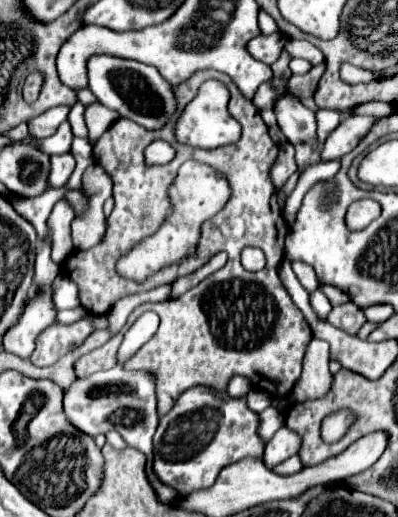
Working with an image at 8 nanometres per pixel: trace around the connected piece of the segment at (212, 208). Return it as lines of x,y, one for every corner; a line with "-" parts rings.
188,160
180,166
178,176
170,186
170,198
174,204
174,212
162,224
162,228
154,236
146,236
142,242
138,242
138,246
134,246
128,254
120,258
120,274
124,278
144,282
146,278
150,278
150,274
186,260
186,256
196,248
200,240
202,222
214,216
230,198
230,186
220,172
202,162

